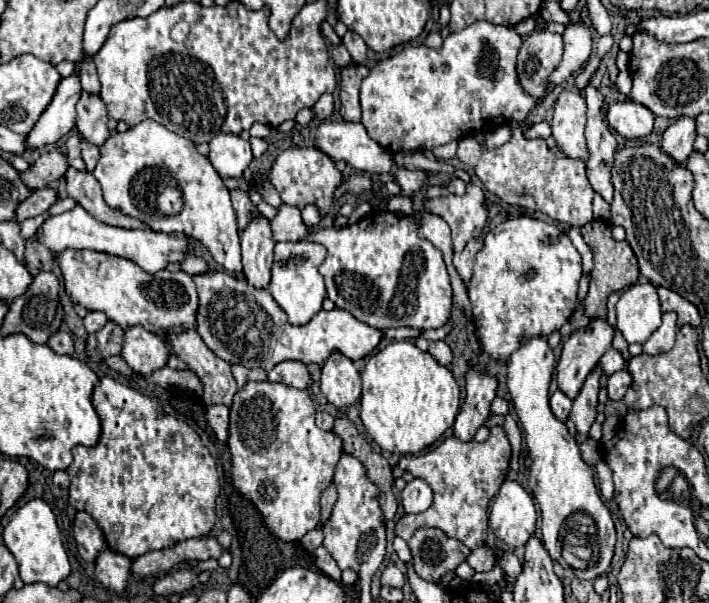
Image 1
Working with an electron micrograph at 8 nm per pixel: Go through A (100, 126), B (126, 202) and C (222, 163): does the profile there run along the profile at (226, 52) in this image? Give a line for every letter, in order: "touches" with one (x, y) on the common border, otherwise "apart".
A: touches (104, 106)
B: touches (166, 128)
C: touches (223, 132)

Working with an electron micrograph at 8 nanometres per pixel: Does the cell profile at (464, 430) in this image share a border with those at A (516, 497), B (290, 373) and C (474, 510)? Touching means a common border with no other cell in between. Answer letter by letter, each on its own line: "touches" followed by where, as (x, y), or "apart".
A: apart
B: apart
C: touches (461, 440)

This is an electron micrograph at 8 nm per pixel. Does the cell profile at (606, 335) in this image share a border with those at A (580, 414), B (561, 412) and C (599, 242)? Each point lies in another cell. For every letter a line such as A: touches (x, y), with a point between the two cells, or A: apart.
A: touches (582, 386)
B: touches (565, 394)
C: touches (598, 316)

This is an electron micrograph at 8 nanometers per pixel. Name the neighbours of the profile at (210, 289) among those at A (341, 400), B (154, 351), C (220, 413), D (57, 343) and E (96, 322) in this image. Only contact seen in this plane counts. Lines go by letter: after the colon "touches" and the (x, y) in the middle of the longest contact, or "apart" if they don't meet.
A: touches (340, 354)
B: apart
C: apart
D: apart
E: apart

